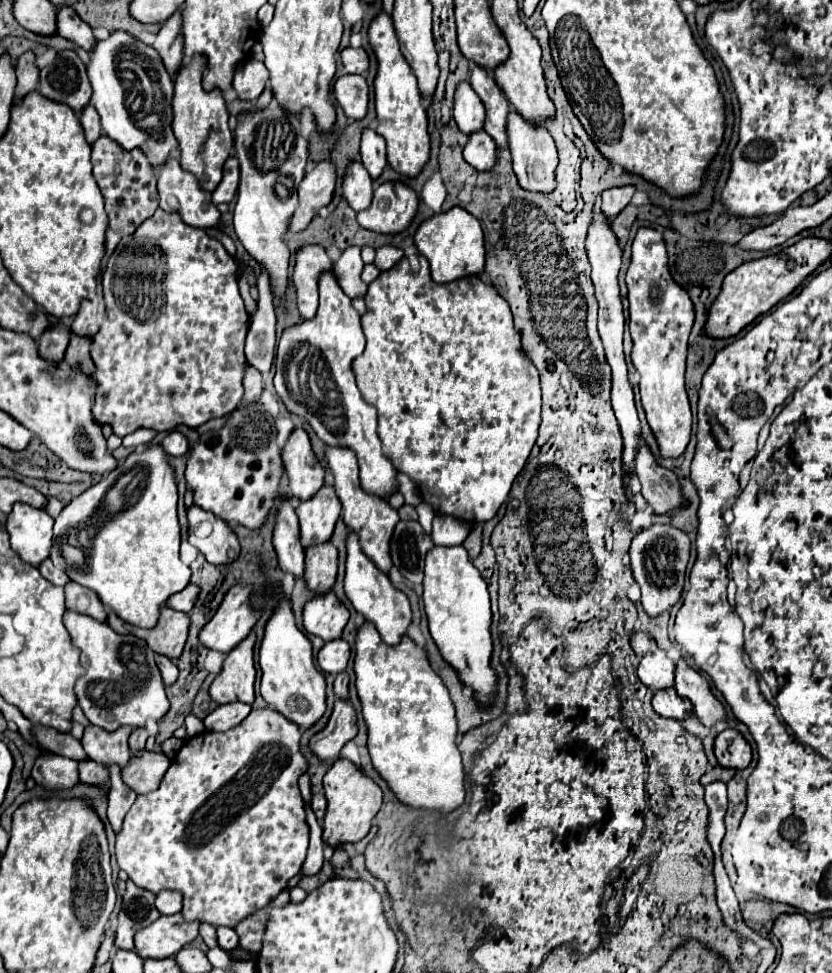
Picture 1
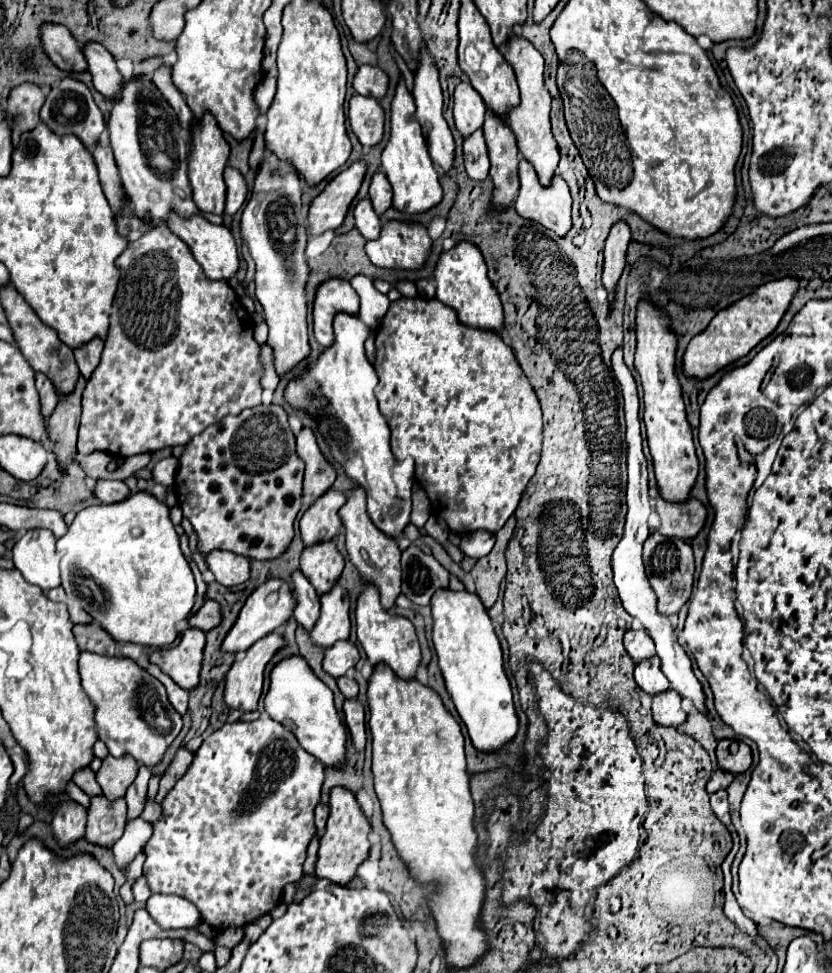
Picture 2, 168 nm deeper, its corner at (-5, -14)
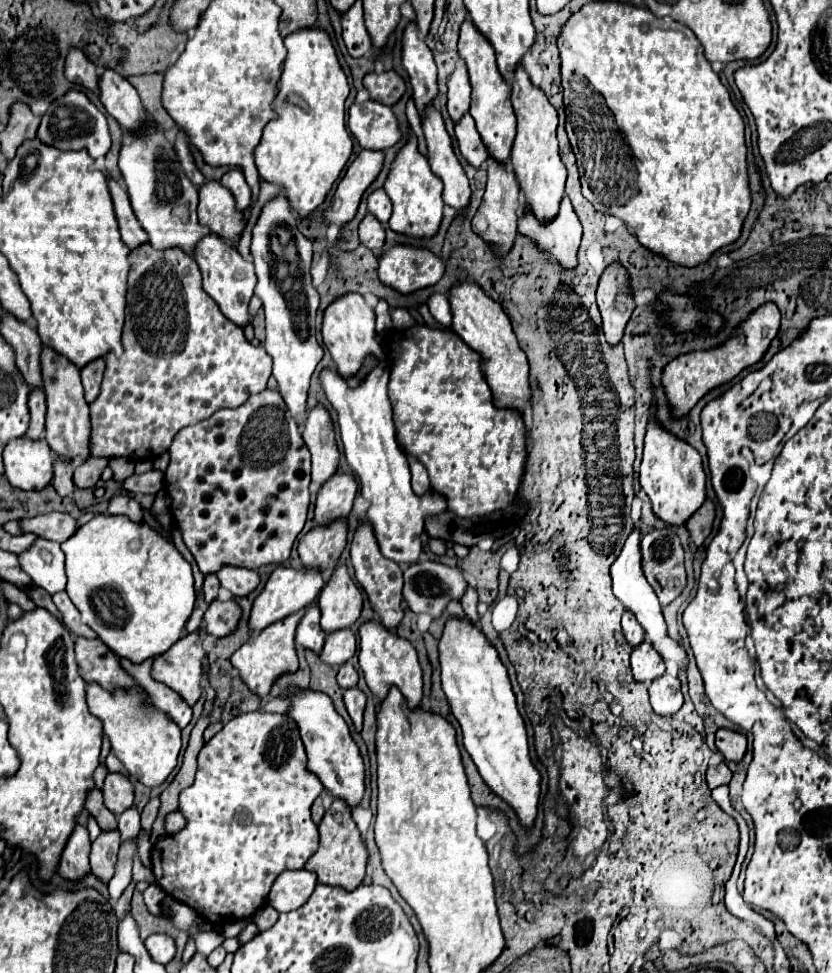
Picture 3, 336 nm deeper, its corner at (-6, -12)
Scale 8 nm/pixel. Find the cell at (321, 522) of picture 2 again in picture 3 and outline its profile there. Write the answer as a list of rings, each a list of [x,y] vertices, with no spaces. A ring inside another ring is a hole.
[[[336,474],[326,480],[318,492],[314,506],[314,522],[318,526],[328,526],[334,520],[346,518],[352,510],[352,500],[356,496],[356,480],[352,474]]]

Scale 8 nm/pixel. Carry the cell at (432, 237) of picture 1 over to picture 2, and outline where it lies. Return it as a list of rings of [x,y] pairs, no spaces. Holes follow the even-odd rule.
[[[459,242],[453,250],[443,252],[435,268],[437,300],[457,312],[457,320],[469,328],[489,330],[501,334],[503,330],[503,308],[499,294],[487,278],[487,266],[483,254],[469,242]]]

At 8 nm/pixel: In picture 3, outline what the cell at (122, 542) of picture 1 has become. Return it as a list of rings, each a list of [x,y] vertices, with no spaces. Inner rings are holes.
[[[96,514],[60,546],[66,554],[66,592],[80,610],[82,622],[88,624],[98,634],[98,638],[110,646],[110,650],[132,662],[144,662],[146,658],[164,654],[180,638],[180,632],[194,610],[194,578],[190,564],[160,532],[156,532],[146,522],[132,522],[128,516]],[[98,590],[114,594],[116,606],[120,606],[120,610],[114,610],[108,620],[92,608],[92,596]]]

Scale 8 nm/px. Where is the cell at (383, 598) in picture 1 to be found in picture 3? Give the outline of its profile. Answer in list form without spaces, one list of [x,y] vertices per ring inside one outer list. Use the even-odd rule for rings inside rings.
[[[368,620],[360,626],[360,668],[364,672],[368,688],[382,700],[390,686],[398,686],[410,706],[418,706],[422,700],[422,668],[418,664],[416,648],[410,640],[398,636],[376,620]]]

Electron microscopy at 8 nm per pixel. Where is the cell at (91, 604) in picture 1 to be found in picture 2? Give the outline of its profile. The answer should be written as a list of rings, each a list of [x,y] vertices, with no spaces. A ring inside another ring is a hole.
[[[87,624],[87,626],[73,626],[75,640],[79,644],[81,652],[95,652],[101,656],[117,656],[115,640],[99,628],[99,624]]]

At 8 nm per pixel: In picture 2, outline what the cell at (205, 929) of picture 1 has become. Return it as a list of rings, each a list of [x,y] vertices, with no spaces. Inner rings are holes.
[[[227,928],[227,930],[219,932],[219,934],[215,936],[215,940],[217,940],[217,944],[219,944],[219,946],[235,948],[235,946],[243,940],[243,936],[245,936],[243,928]]]

